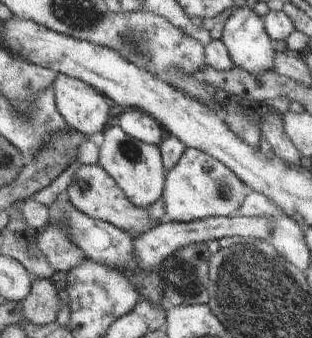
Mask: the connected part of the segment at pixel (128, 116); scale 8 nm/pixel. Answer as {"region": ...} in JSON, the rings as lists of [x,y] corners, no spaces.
{"region":[[[131,109],[118,115],[118,126],[134,138],[159,147],[162,142],[162,126],[140,109]]]}

